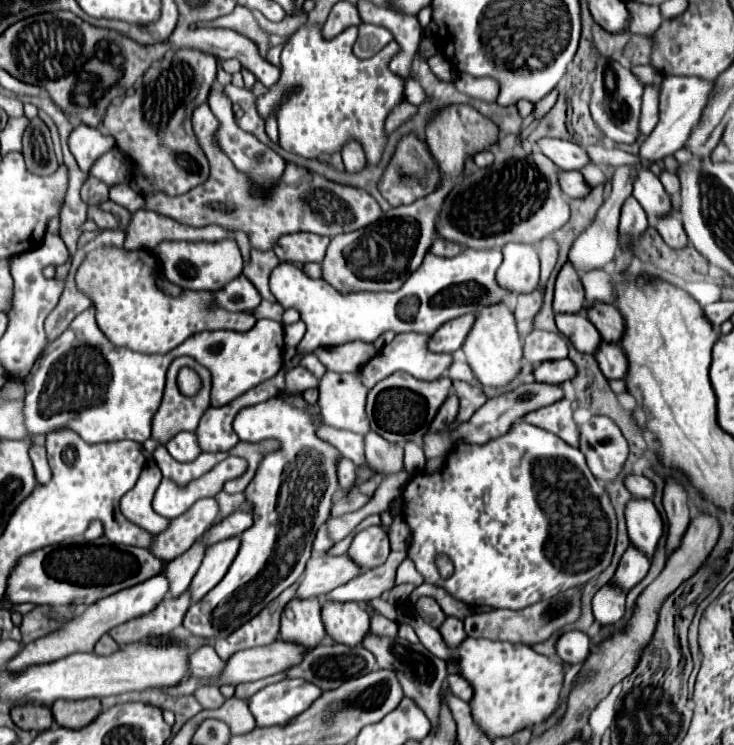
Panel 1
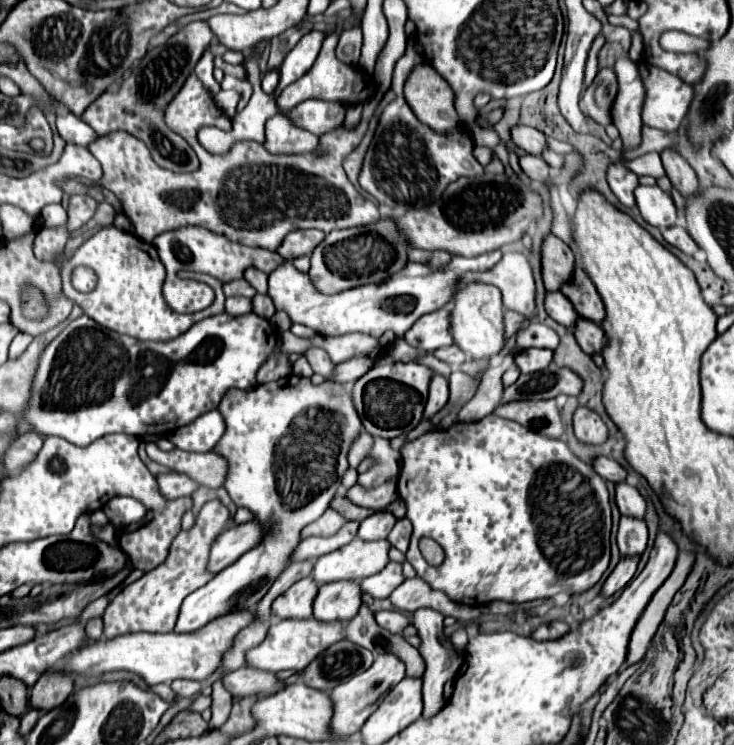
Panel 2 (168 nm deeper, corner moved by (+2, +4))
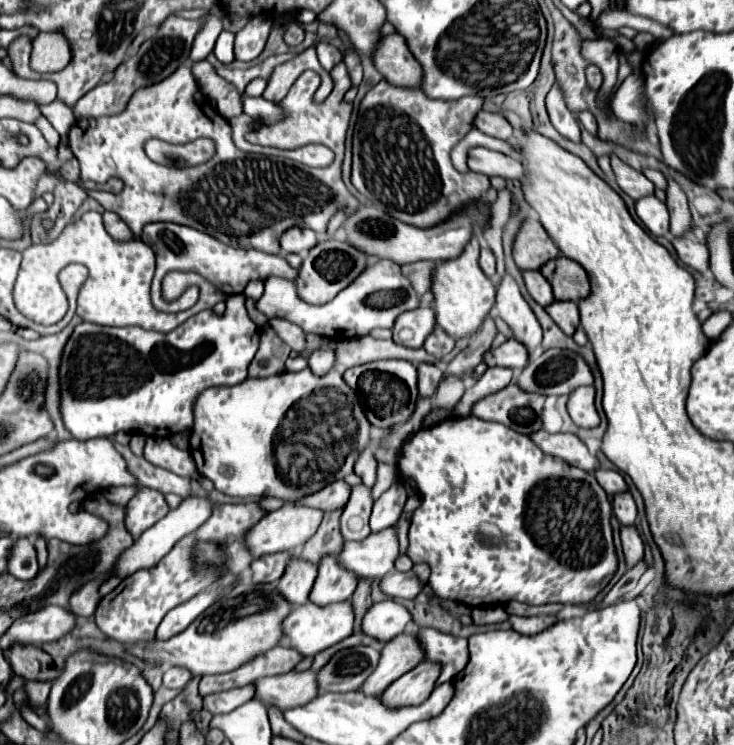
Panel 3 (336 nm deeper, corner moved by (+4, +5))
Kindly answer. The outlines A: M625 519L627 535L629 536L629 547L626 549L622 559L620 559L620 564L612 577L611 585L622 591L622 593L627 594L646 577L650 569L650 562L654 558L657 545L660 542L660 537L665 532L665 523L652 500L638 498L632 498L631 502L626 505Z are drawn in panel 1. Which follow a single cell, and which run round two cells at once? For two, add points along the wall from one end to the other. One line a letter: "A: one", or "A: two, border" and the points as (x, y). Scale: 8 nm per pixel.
A: two, border (629, 544), (643, 552), (650, 560)

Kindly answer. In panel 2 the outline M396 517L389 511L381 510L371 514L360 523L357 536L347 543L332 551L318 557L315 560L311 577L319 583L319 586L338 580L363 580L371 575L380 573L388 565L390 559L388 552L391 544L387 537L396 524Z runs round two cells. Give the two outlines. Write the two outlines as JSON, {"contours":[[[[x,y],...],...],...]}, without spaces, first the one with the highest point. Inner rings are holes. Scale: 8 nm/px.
{"contours":[[[[381,510],[371,514],[360,523],[357,537],[363,541],[378,541],[387,539],[392,527],[396,524],[396,517],[389,511]]],[[[356,536],[347,545],[318,557],[311,577],[319,586],[338,580],[361,581],[385,569],[390,546],[387,539],[363,541]]]]}

